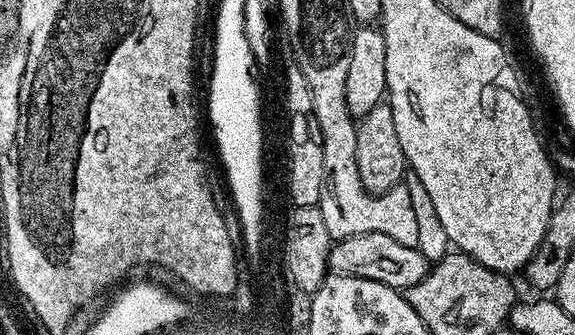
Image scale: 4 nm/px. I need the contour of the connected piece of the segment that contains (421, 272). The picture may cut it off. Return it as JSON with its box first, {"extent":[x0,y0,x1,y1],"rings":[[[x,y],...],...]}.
{"extent":[328,232,430,292],"rings":[[[370,232],[339,239],[328,254],[328,269],[334,274],[374,280],[403,292],[428,275],[430,264],[415,246],[398,244],[398,240],[393,240],[382,232]]]}

